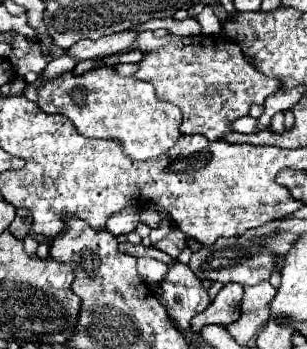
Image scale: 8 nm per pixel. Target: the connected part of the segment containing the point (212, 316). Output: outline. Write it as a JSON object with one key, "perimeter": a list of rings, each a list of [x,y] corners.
{"perimeter":[[[237,282],[223,284],[217,298],[209,304],[209,308],[201,314],[197,314],[191,320],[191,326],[195,330],[201,330],[205,324],[231,324],[239,318],[241,310],[241,298],[243,298],[243,286]]]}

